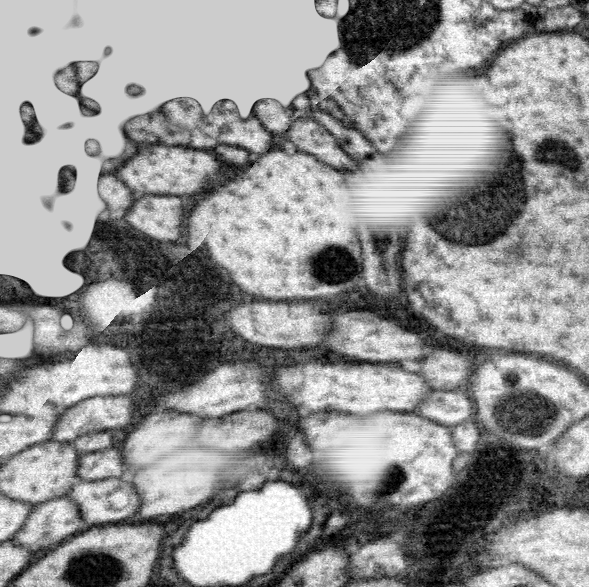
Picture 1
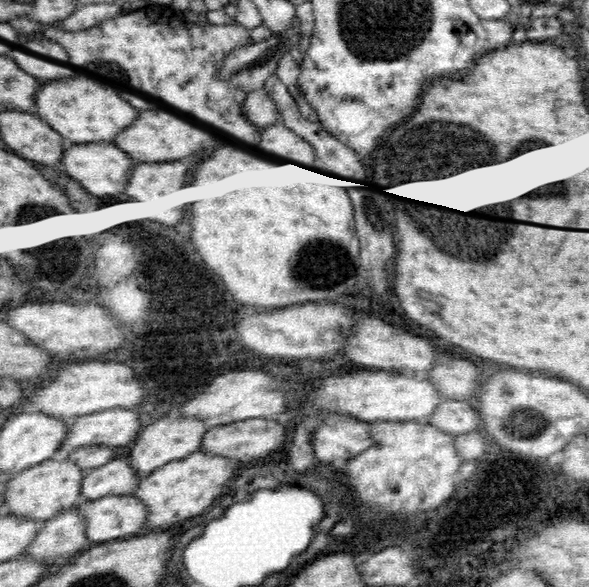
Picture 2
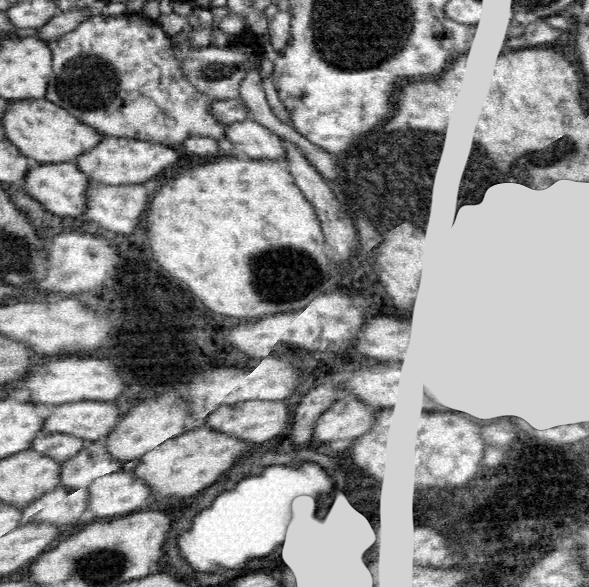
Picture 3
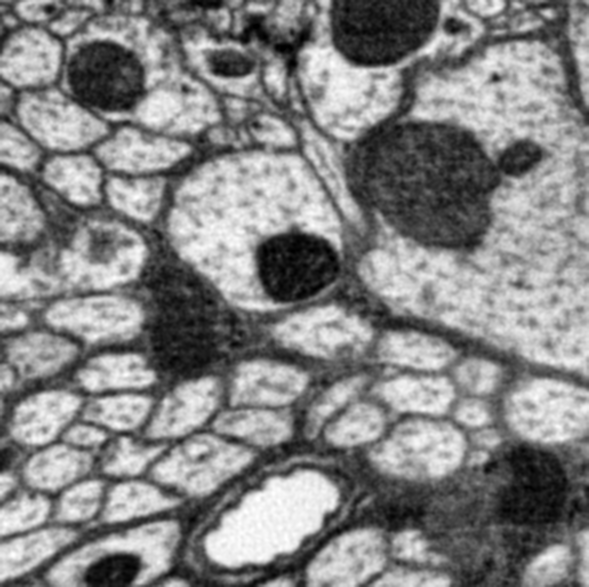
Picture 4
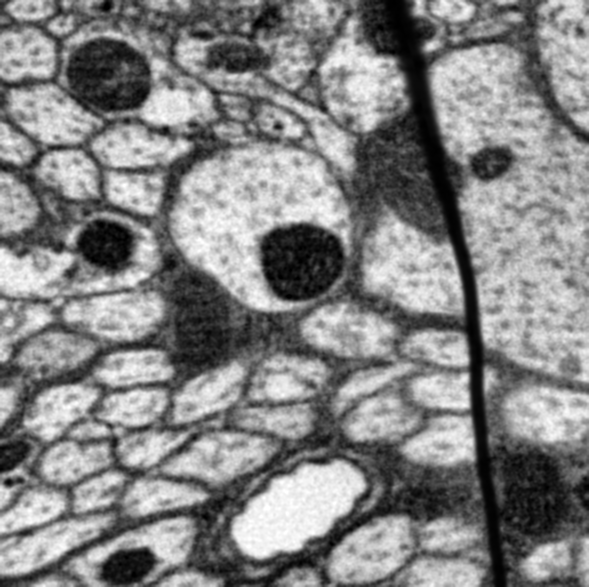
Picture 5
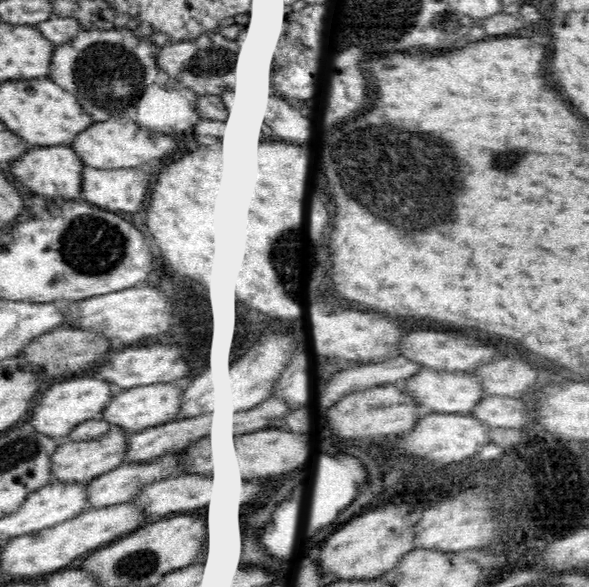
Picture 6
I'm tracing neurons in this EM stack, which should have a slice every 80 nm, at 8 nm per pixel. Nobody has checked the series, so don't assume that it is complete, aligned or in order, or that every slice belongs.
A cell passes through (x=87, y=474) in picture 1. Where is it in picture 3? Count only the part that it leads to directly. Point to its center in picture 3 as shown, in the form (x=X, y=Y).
(x=92, y=469)

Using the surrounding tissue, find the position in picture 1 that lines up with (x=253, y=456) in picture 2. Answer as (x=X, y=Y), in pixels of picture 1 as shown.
(x=257, y=444)

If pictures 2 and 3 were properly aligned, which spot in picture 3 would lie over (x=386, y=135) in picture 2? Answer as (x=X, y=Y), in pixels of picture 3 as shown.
(x=369, y=143)

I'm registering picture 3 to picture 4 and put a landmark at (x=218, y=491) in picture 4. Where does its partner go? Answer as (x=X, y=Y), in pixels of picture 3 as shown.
(x=214, y=481)

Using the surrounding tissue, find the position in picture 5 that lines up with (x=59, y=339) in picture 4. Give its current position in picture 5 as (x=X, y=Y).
(x=63, y=338)

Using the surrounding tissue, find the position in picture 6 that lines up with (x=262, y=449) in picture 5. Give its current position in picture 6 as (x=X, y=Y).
(x=285, y=454)

